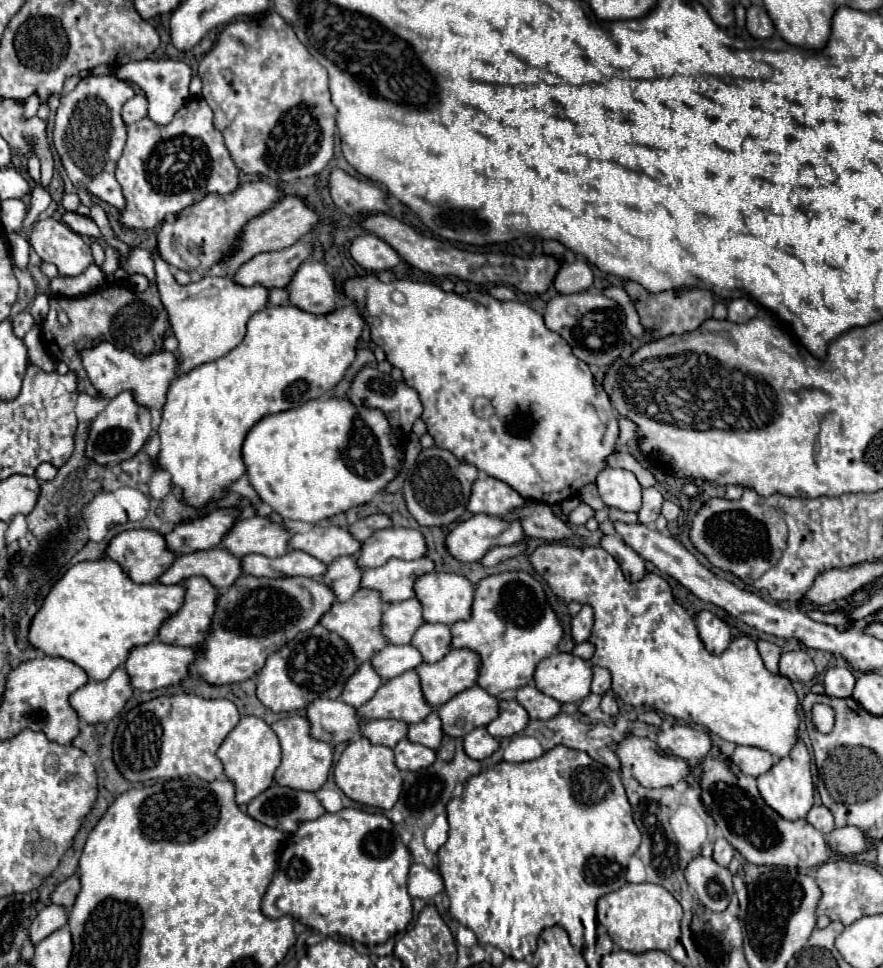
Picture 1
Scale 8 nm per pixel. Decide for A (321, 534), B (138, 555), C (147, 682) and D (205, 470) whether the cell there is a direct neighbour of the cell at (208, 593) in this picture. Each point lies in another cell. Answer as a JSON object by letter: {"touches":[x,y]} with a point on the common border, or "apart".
{"A":"apart","B":"apart","C":{"touches":[176,644]},"D":"apart"}

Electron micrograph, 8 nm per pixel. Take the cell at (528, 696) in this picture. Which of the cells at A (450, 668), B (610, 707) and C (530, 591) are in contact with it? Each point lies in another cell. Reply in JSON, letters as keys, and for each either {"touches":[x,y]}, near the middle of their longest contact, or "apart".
{"A":"apart","B":"apart","C":{"touches":[522,686]}}

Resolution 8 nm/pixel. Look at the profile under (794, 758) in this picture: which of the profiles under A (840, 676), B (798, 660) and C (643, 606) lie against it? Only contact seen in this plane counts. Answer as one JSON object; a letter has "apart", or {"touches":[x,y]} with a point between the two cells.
{"A":"apart","B":"apart","C":{"touches":[790,751]}}

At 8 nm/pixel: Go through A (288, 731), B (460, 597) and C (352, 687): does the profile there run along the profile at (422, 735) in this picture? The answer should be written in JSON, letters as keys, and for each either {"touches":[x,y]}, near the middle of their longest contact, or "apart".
{"A":"apart","B":"apart","C":"apart"}

